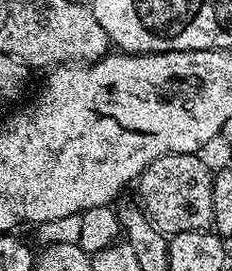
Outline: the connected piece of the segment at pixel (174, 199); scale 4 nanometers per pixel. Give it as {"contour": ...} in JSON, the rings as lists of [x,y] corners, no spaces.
{"contour":[[[175,152],[167,156],[159,156],[144,172],[140,173],[139,200],[146,213],[153,214],[157,208],[157,200],[165,200],[161,204],[161,213],[155,216],[162,233],[199,232],[208,229],[214,223],[214,173],[199,157],[200,155],[191,152]]]}

